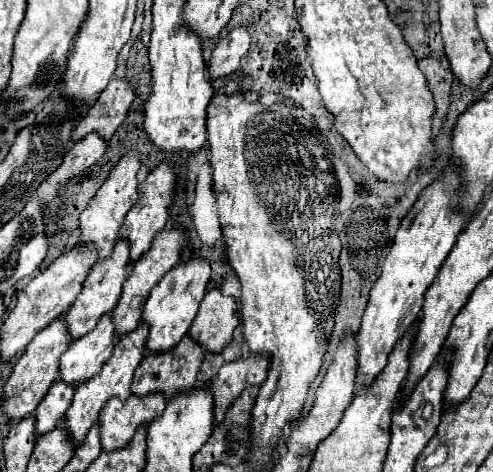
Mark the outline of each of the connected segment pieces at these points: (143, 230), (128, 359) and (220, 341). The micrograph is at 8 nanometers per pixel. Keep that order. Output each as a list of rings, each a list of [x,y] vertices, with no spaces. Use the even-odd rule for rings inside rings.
[[[162,161],[154,171],[148,173],[146,181],[138,185],[138,203],[128,211],[122,227],[120,237],[126,237],[130,241],[130,259],[136,261],[144,251],[150,249],[150,243],[158,231],[164,229],[170,213],[170,205],[174,201],[174,187],[176,187],[176,173],[174,167],[166,161]]]
[[[140,323],[140,327],[136,327],[134,331],[130,331],[128,335],[124,335],[118,341],[118,347],[114,351],[114,355],[106,361],[106,367],[102,367],[102,371],[98,375],[94,375],[94,379],[88,379],[86,383],[80,383],[80,387],[74,393],[74,401],[70,405],[70,409],[66,411],[66,429],[70,431],[74,443],[82,443],[86,433],[90,431],[90,427],[98,421],[98,413],[104,407],[104,403],[110,397],[120,397],[120,399],[128,399],[132,395],[130,391],[130,383],[134,377],[134,369],[138,367],[138,363],[144,359],[144,349],[146,349],[146,335],[148,335],[148,325]]]
[[[216,285],[208,291],[200,303],[200,311],[190,327],[190,335],[202,343],[208,351],[222,351],[232,339],[232,331],[238,325],[238,301],[228,297]]]

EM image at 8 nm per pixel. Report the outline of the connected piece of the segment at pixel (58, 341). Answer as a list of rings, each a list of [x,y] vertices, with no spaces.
[[[58,317],[50,323],[50,327],[42,329],[26,347],[24,355],[16,361],[14,371],[4,387],[4,411],[12,421],[18,421],[26,415],[32,415],[38,407],[38,403],[46,397],[50,385],[58,379],[58,367],[60,367],[60,357],[66,353],[70,347],[70,335],[66,329],[64,317]]]

